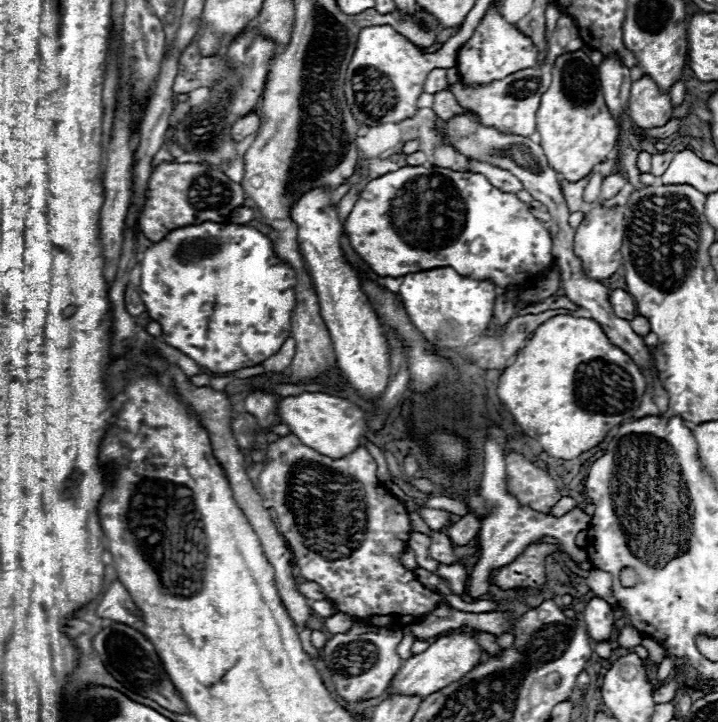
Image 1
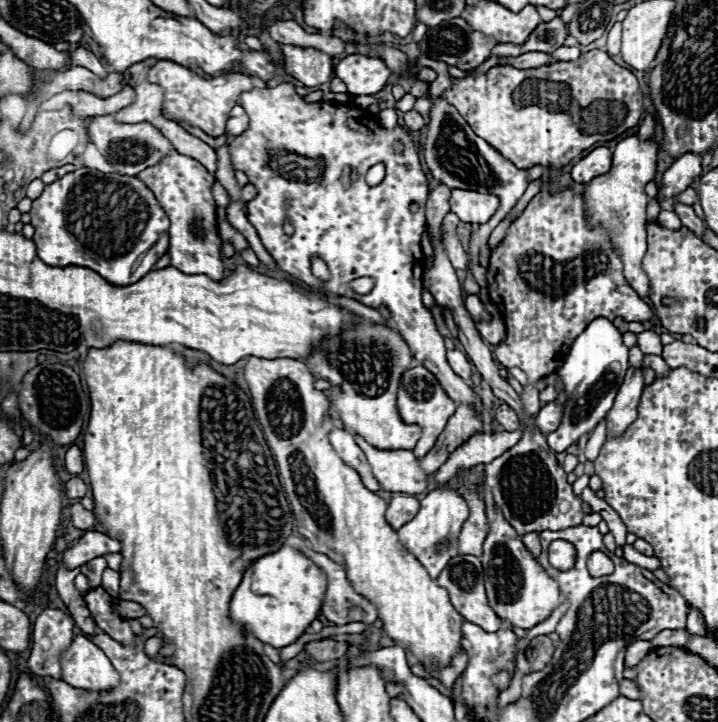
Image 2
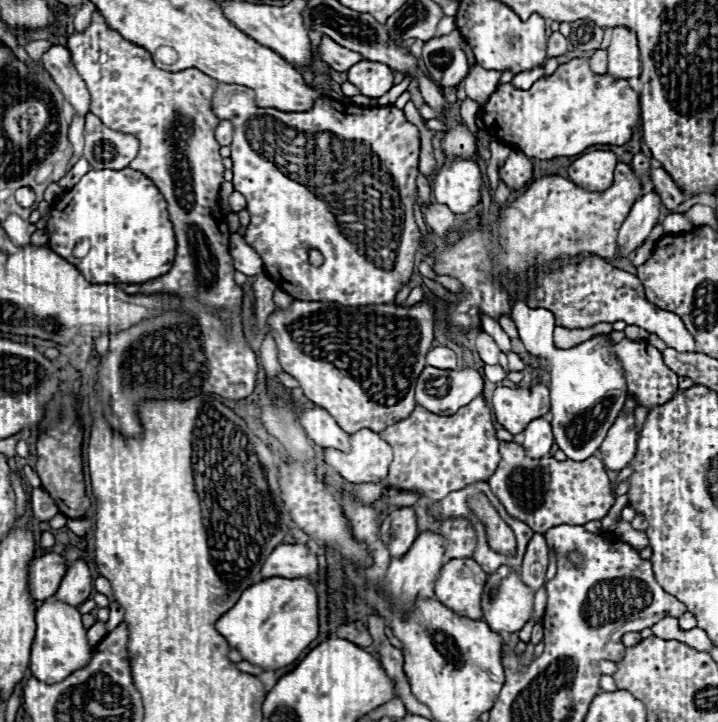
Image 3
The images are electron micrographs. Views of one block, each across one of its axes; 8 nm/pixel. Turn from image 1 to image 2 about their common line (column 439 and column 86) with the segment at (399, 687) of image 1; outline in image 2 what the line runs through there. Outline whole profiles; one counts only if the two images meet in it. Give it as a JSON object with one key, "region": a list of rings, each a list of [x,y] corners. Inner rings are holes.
{"region":[[[76,636],[62,654],[62,680],[80,690],[114,690],[120,676],[112,668],[106,654],[86,636]]]}

